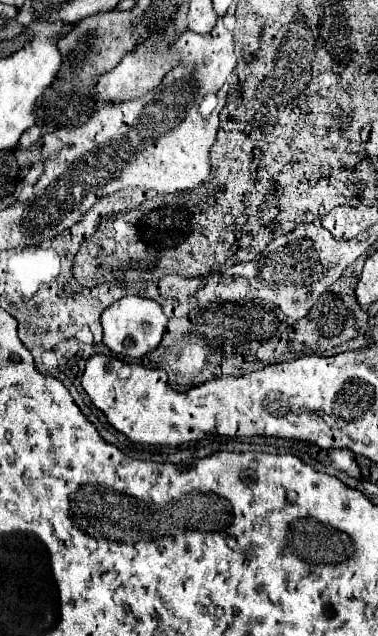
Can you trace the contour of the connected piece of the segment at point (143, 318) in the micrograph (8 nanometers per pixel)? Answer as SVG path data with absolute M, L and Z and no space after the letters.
M124 296L112 306L108 306L102 314L102 328L104 328L104 344L108 350L120 356L130 356L130 358L142 358L148 352L156 350L162 334L166 330L168 318L162 312L162 306L154 300L138 298L138 296Z

